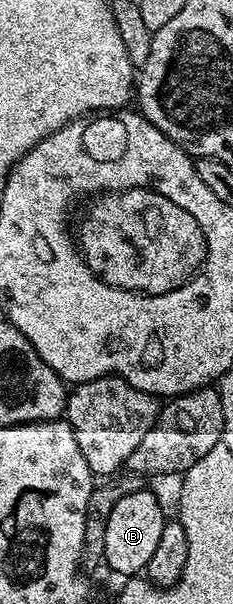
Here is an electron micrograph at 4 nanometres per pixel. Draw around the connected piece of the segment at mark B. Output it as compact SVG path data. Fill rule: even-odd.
M145 487L141 491L133 491L133 495L125 495L109 511L109 519L105 523L105 551L103 561L115 573L120 573L120 578L130 579L142 574L147 568L149 559L153 559L153 551L157 551L157 542L161 540L161 527L165 520L163 505L150 493L150 488Z

